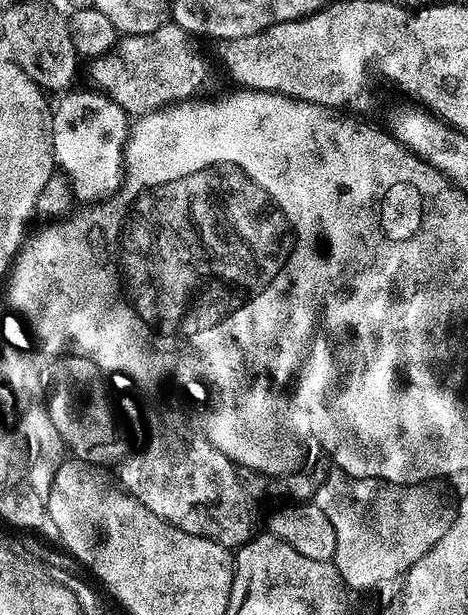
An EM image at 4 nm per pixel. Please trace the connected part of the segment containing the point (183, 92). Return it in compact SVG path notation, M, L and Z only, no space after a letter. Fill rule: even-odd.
M165 21L154 33L138 33L117 38L115 47L105 55L91 60L92 79L97 88L109 96L129 117L150 115L155 111L163 111L173 104L182 104L191 100L192 95L208 79L208 63L198 48L192 47L193 36L176 23Z

